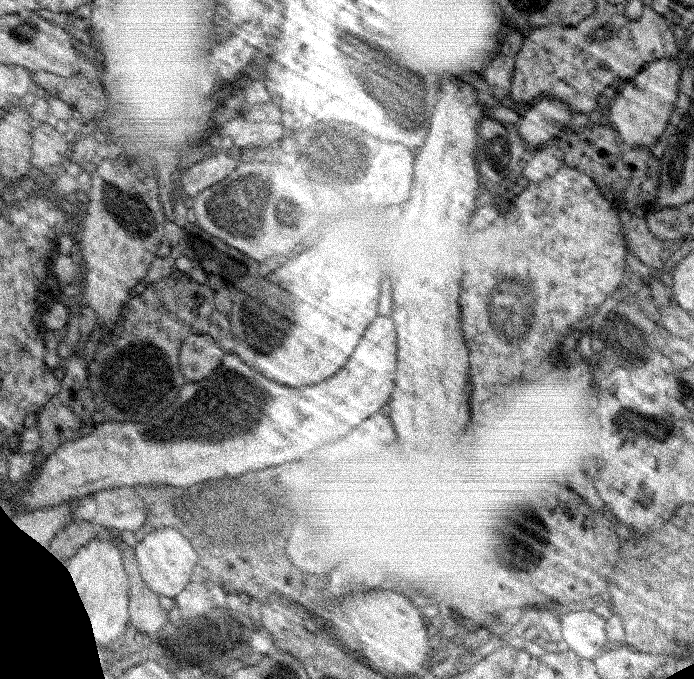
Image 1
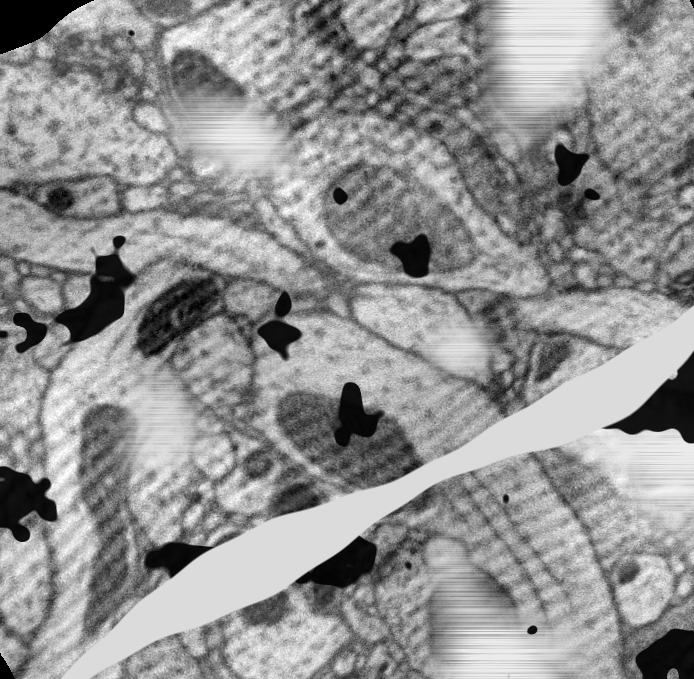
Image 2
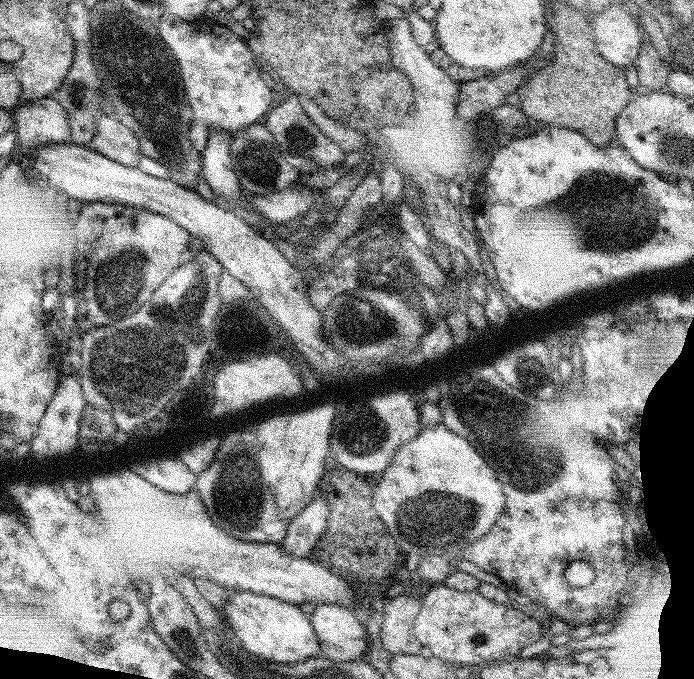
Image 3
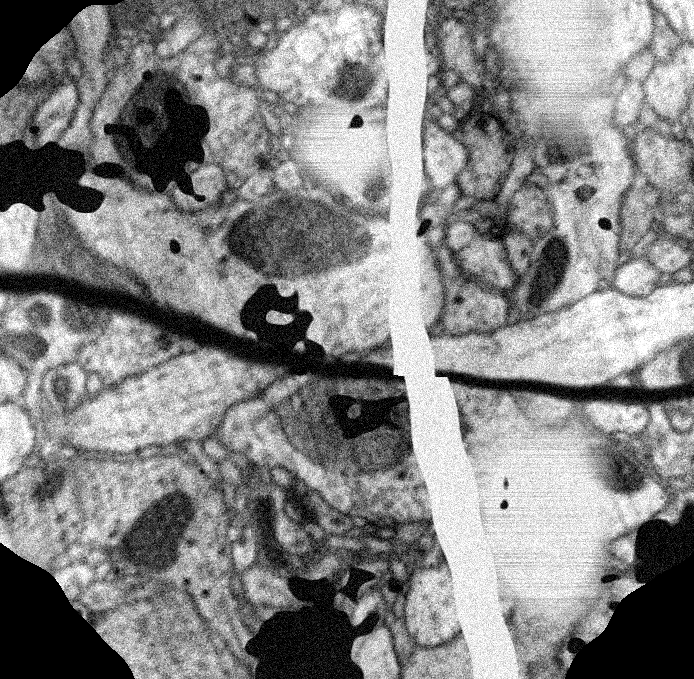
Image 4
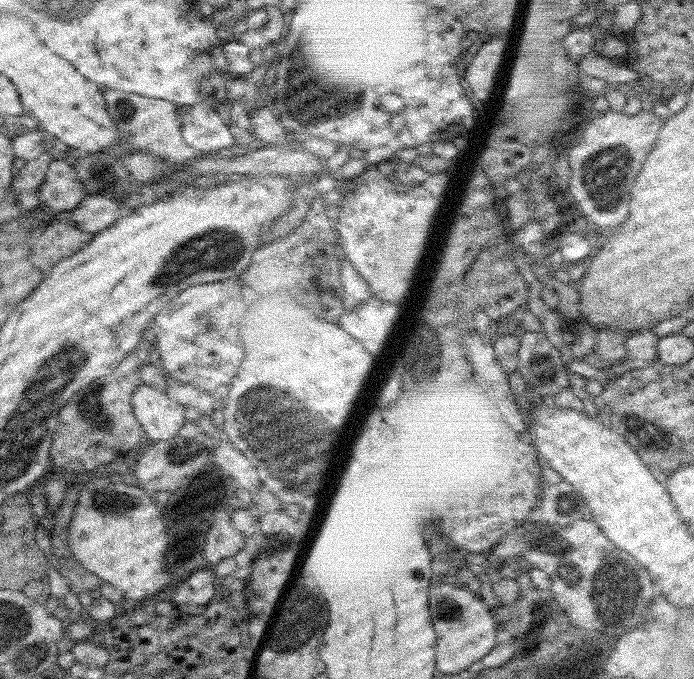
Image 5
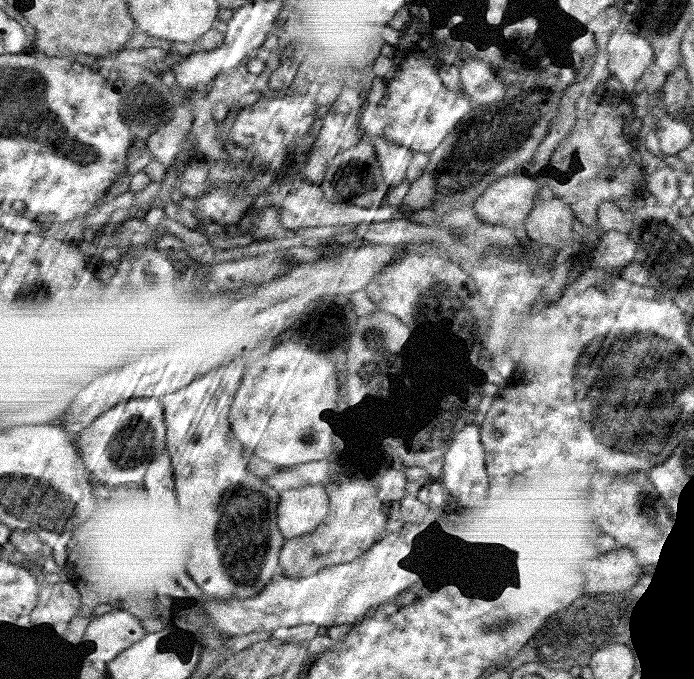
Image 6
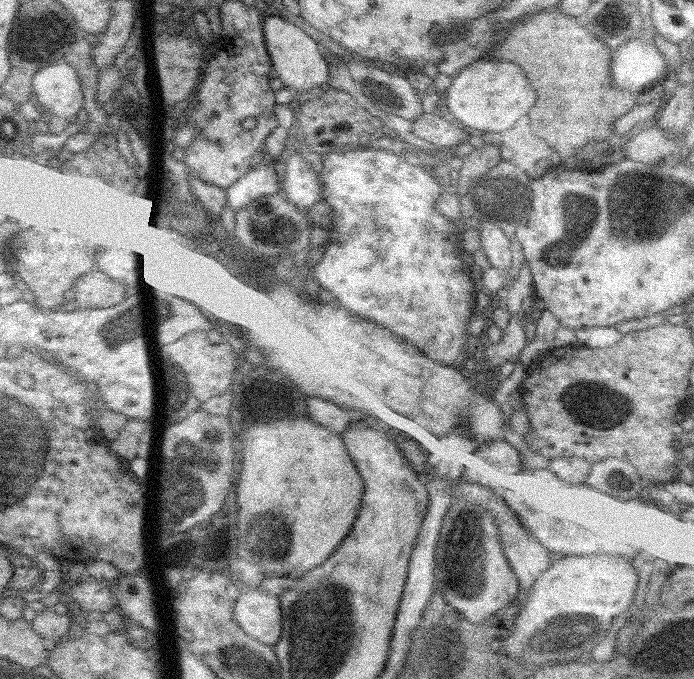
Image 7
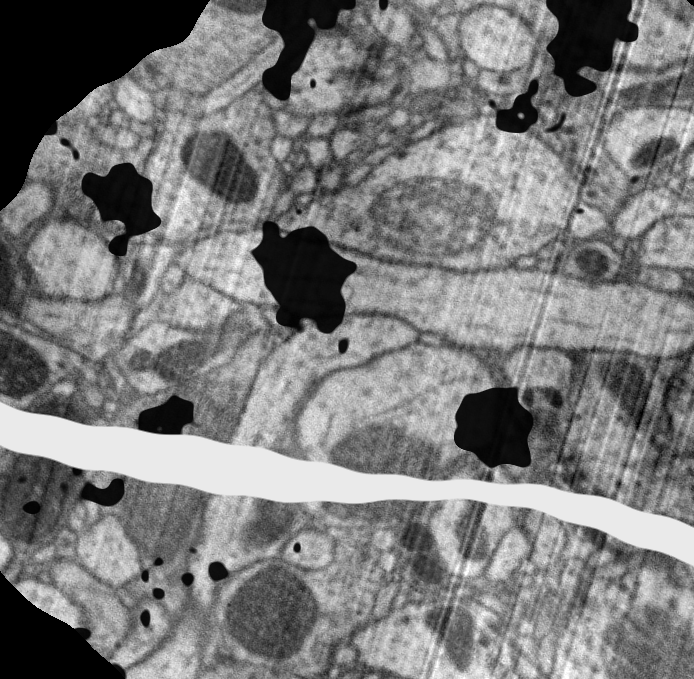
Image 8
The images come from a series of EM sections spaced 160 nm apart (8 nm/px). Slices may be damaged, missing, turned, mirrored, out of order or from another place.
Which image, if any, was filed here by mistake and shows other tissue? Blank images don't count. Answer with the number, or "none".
none

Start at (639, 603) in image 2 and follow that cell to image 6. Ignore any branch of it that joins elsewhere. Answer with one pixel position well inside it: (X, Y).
(108, 635)

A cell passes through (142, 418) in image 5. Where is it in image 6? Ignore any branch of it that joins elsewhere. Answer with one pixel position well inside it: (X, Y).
(464, 474)

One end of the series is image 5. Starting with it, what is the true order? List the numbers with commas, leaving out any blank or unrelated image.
5, 2, 4, 8, 1, 7, 6, 3

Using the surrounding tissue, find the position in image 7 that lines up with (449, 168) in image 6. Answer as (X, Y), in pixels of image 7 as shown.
(183, 212)

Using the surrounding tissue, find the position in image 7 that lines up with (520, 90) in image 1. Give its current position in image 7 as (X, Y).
(220, 162)

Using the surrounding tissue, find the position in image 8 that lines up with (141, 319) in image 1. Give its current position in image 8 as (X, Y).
(338, 608)

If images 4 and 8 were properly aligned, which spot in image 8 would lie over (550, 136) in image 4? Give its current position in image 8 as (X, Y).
(619, 556)

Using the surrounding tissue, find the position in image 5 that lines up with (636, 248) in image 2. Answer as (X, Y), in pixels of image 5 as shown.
(600, 365)

